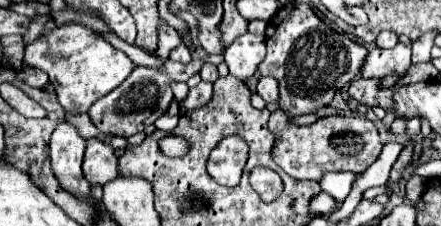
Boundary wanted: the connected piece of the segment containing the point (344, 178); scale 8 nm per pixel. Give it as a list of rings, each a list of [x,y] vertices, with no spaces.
[[[327,172],[319,180],[319,186],[323,192],[331,194],[337,202],[343,202],[349,196],[349,192],[353,190],[355,180],[357,180],[355,172]]]

